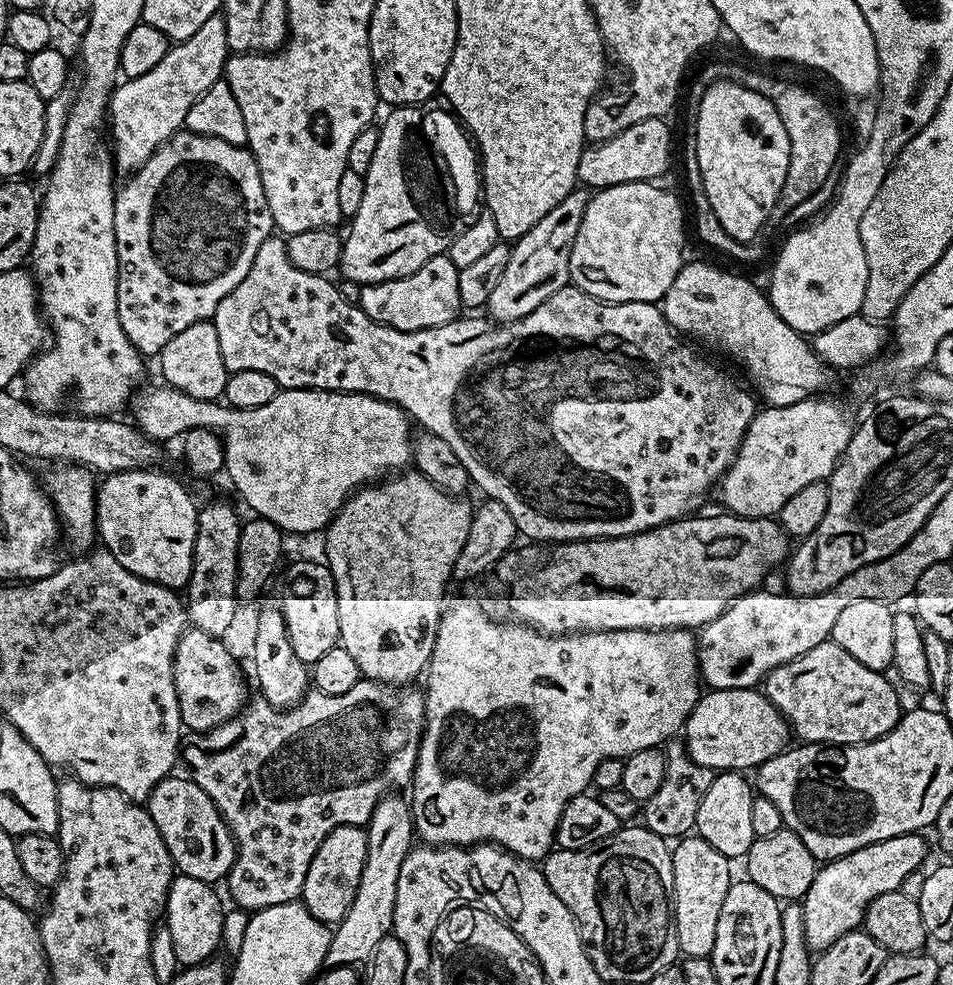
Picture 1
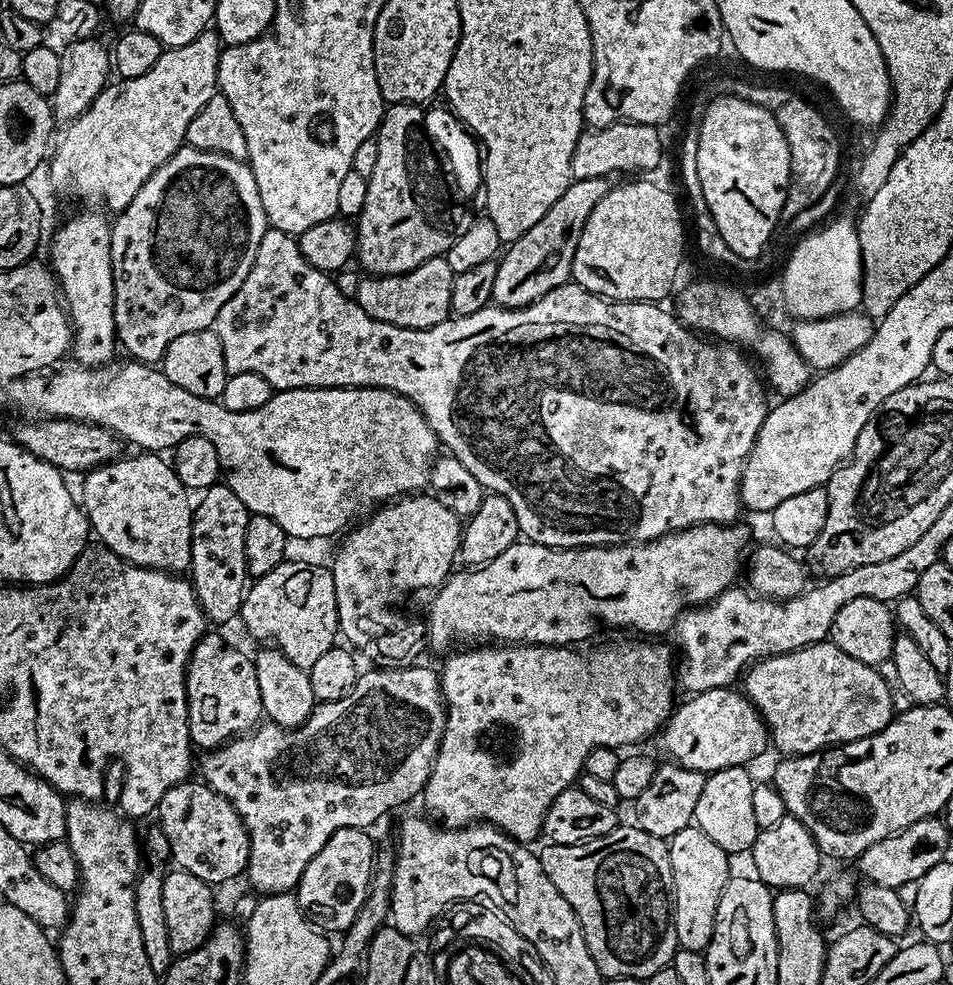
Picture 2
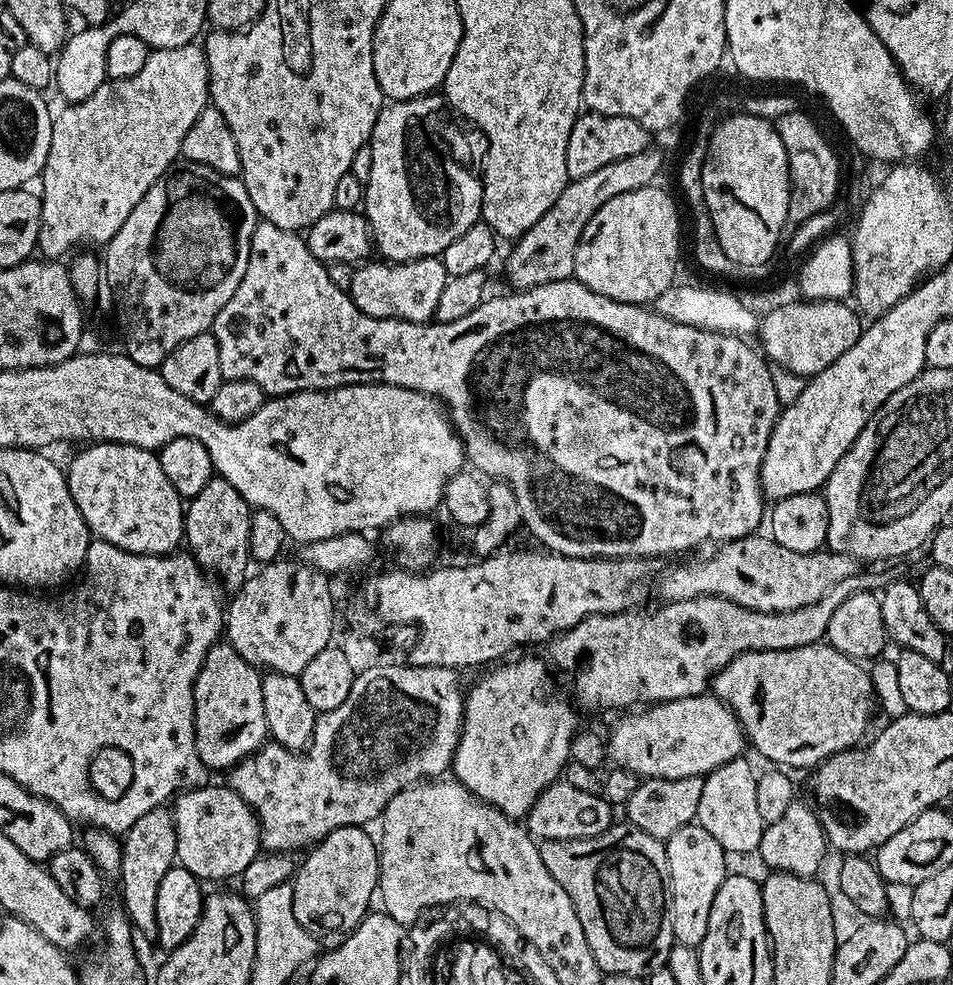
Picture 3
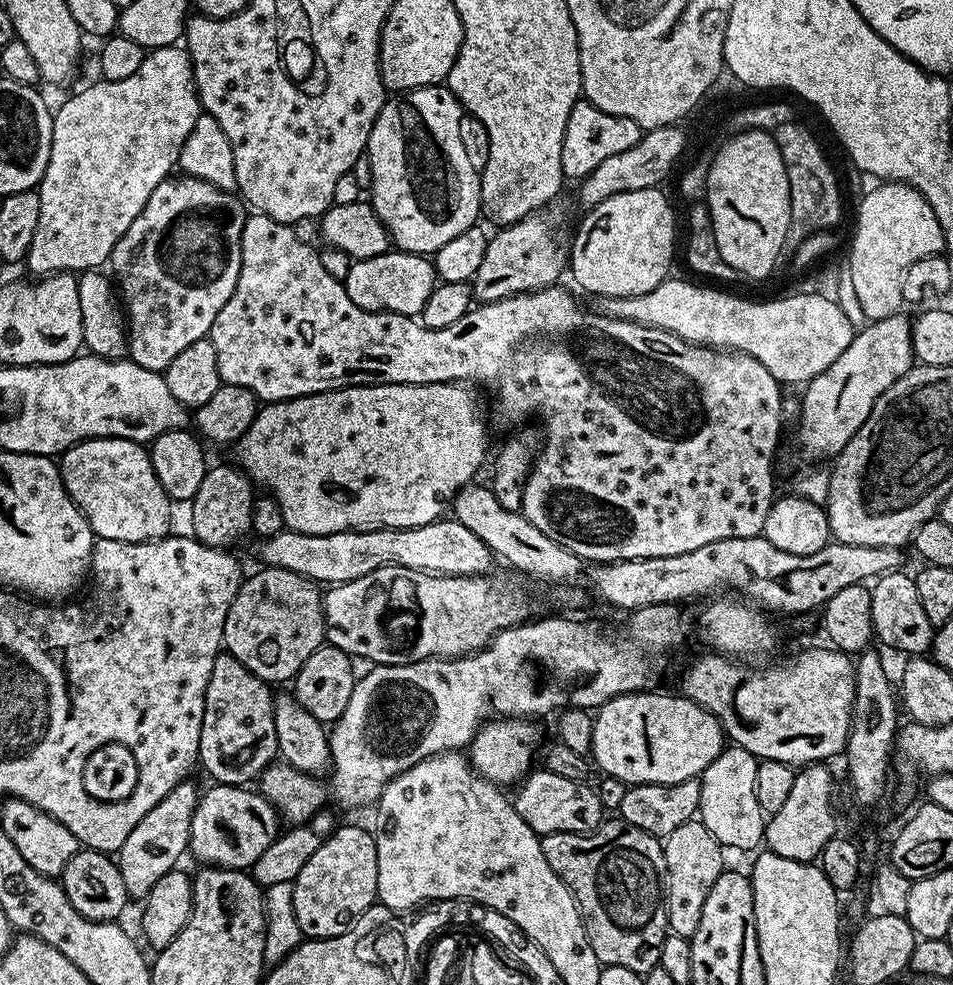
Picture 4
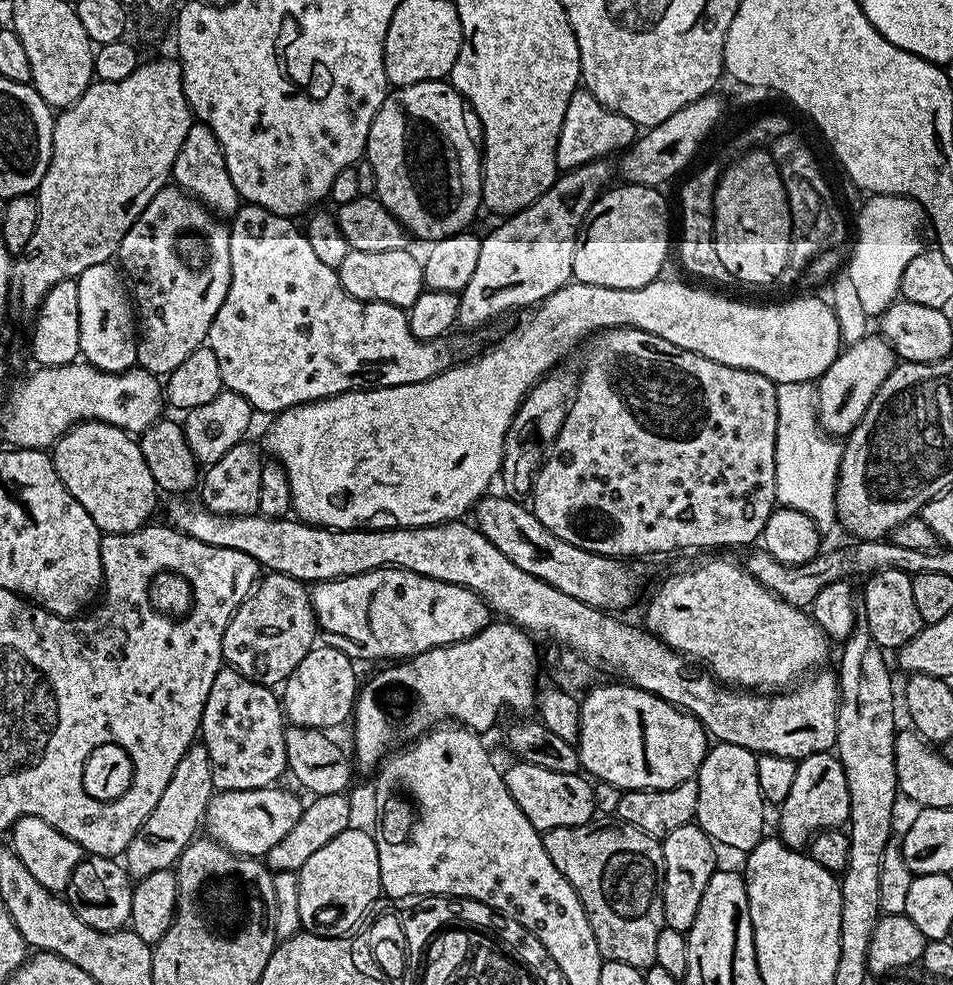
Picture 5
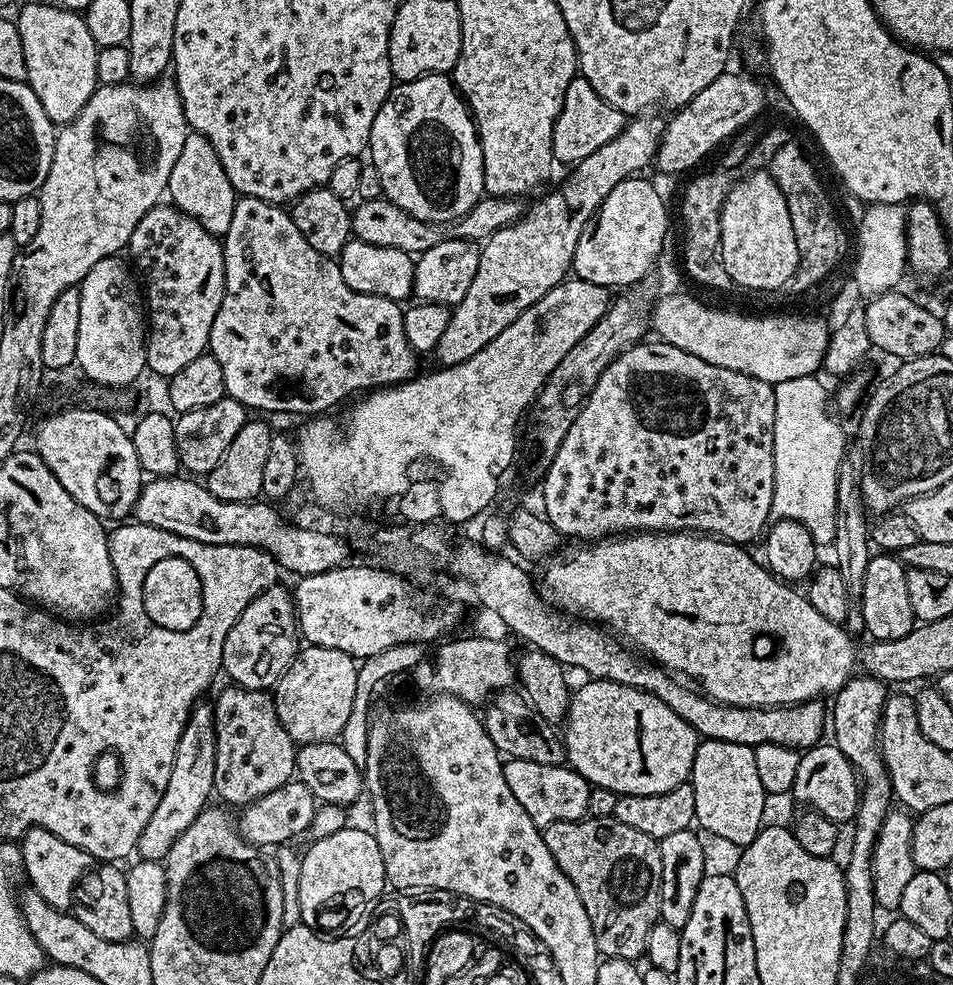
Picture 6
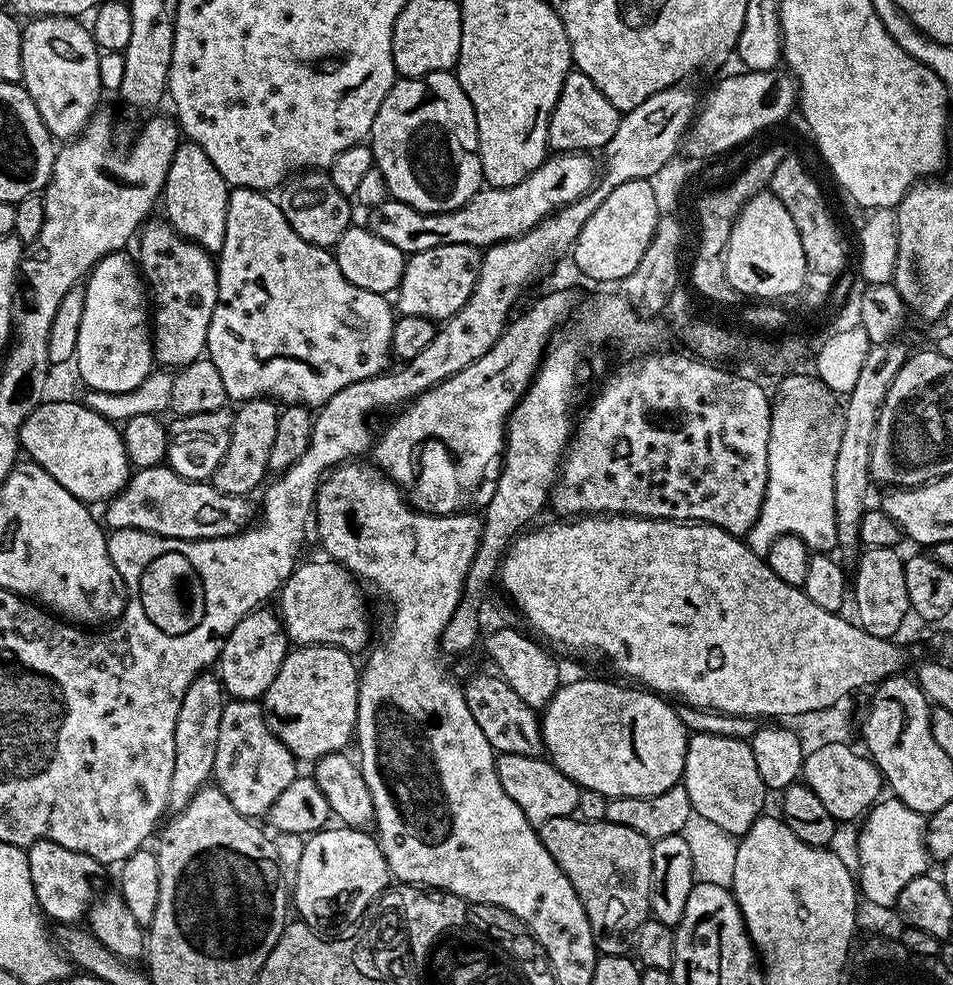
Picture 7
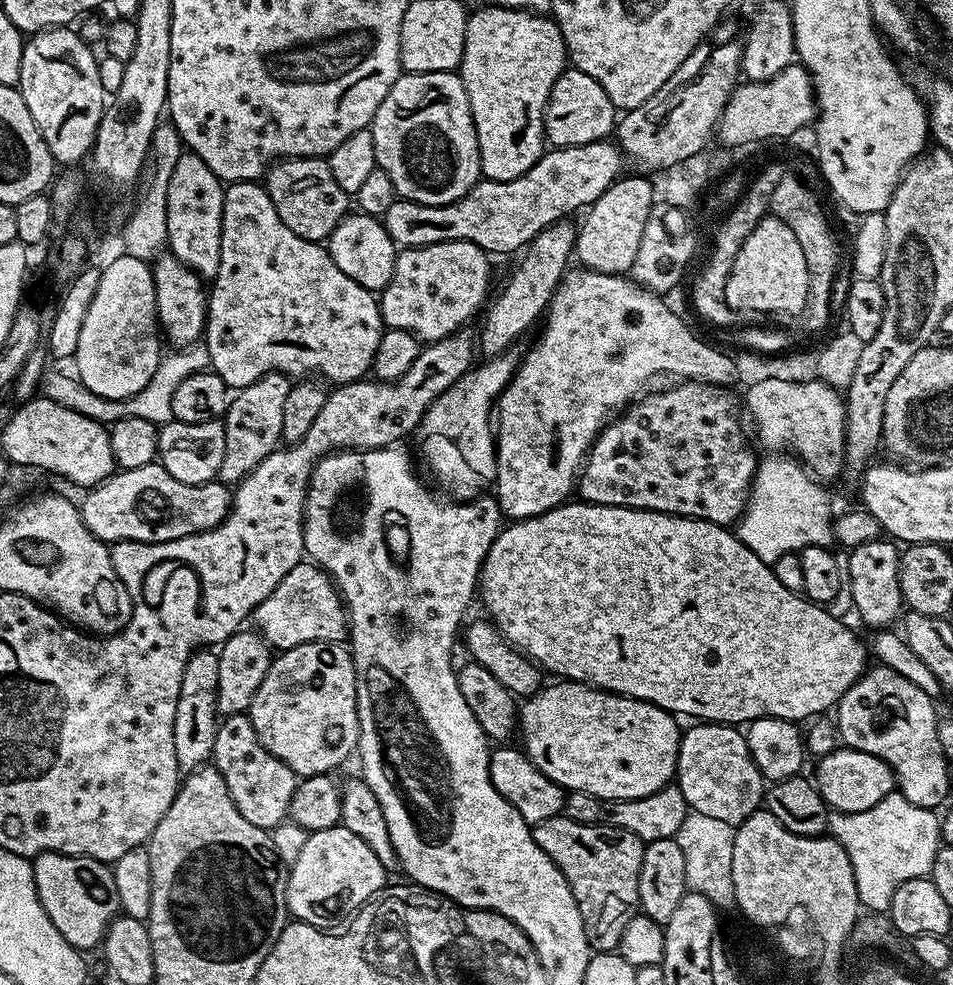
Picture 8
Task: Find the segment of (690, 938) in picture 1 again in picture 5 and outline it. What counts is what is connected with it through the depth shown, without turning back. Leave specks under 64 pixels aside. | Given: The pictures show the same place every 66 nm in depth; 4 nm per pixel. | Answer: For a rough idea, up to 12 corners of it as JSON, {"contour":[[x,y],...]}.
{"contour":[[700,825],[663,837],[664,923],[694,926],[714,842]]}

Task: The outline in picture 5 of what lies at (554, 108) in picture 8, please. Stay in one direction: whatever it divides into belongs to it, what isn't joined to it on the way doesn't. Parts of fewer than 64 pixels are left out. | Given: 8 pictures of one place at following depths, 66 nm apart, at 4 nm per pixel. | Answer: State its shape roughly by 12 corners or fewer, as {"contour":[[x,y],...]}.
{"contour":[[578,90],[566,106],[557,169],[623,153],[630,118]]}

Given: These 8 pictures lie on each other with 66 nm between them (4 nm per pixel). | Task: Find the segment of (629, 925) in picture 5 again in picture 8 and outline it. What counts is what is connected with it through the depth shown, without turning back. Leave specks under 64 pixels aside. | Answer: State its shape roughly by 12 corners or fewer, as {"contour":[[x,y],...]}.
{"contour":[[563,814],[532,837],[566,878],[593,953],[640,908],[645,841]]}

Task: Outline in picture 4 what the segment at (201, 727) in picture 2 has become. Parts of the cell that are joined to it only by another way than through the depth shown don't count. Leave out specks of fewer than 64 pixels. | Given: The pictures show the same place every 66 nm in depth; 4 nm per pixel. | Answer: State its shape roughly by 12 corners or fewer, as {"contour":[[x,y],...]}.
{"contour":[[217,656],[199,767],[251,785],[277,759],[274,692]]}

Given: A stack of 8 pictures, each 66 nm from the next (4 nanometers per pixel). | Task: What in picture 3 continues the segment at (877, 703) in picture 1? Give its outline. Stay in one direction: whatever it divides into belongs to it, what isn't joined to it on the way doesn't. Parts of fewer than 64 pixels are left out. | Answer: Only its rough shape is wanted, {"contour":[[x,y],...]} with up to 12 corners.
{"contour":[[827,642],[743,652],[710,692],[776,766],[857,747],[865,665]]}

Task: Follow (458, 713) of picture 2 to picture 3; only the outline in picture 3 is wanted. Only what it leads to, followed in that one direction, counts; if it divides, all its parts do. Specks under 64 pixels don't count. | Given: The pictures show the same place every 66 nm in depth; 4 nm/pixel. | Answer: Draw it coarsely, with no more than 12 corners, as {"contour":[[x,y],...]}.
{"contour":[[497,663],[464,697],[450,772],[524,818],[561,779],[577,709],[547,663]]}

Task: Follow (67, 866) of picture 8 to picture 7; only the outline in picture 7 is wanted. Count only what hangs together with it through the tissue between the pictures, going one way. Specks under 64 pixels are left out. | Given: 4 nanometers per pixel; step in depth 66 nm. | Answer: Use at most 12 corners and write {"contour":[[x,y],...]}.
{"contour":[[58,842],[26,851],[49,921],[83,921],[105,891],[105,865]]}

